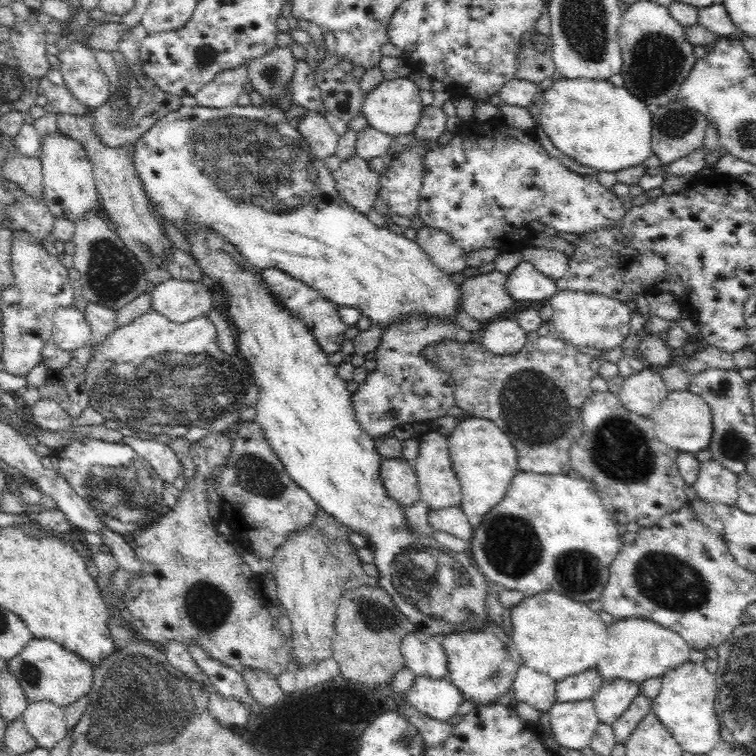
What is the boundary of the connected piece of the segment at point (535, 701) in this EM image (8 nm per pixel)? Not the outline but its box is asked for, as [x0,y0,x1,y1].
[513,665,554,712]

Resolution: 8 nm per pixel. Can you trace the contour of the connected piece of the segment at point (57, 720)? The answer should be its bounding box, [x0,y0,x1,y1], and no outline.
[22,701,68,749]

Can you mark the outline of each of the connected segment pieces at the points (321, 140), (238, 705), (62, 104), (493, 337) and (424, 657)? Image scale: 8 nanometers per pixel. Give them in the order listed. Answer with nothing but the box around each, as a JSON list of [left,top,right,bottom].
[[297,111,339,160],[209,691,252,729],[38,77,90,116],[480,319,526,355],[401,631,451,680]]

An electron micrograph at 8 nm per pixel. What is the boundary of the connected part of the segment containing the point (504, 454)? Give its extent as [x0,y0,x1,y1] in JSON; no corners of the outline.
[448,418,520,532]

